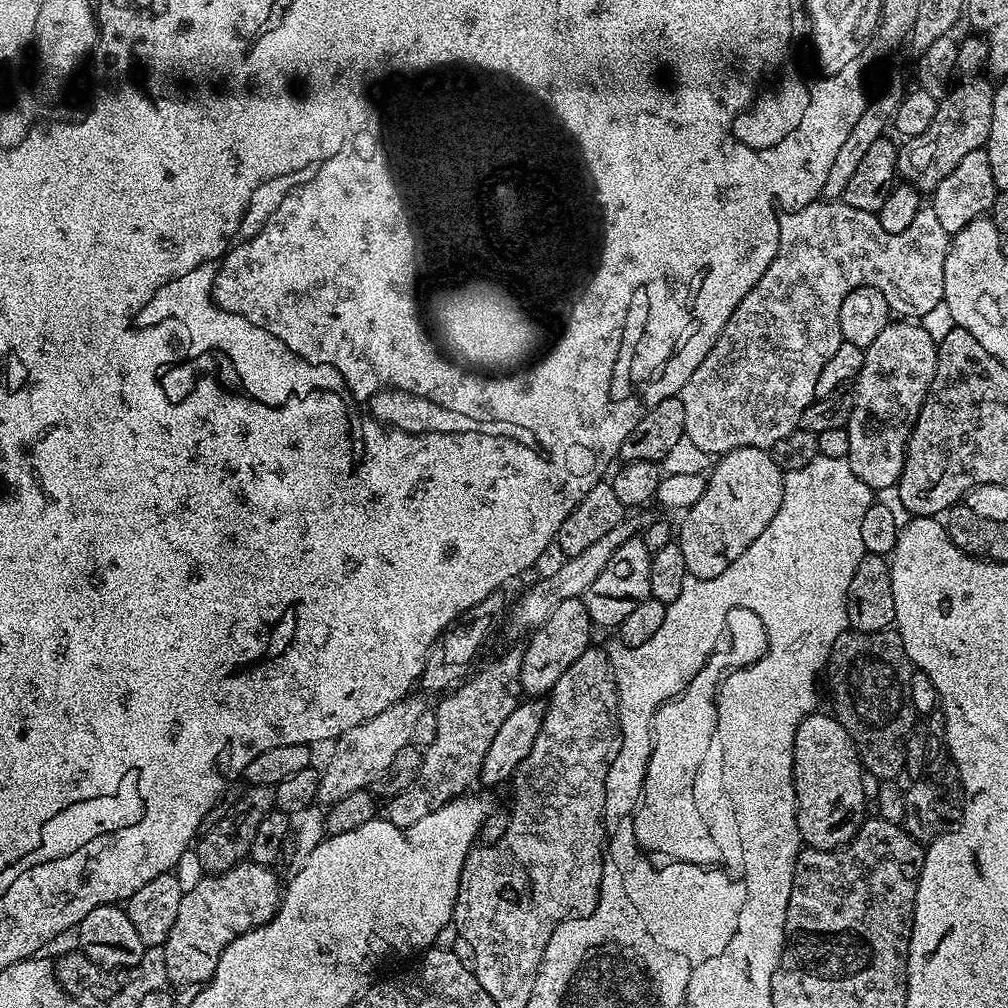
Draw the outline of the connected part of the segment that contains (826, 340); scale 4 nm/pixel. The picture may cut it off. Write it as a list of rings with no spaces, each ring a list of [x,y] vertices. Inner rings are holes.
[[[817,202],[797,212],[781,215],[778,250],[776,256],[770,262],[766,274],[762,274],[762,278],[758,278],[758,282],[750,290],[750,294],[746,294],[746,298],[742,298],[742,302],[738,302],[734,314],[730,314],[730,322],[726,322],[726,326],[720,332],[720,337],[714,342],[714,346],[708,351],[706,358],[702,358],[698,370],[694,370],[694,374],[690,374],[686,386],[678,394],[682,406],[686,410],[684,434],[689,436],[691,441],[701,450],[711,454],[723,454],[735,448],[771,449],[772,444],[778,442],[778,438],[786,438],[786,434],[790,434],[798,427],[802,412],[816,400],[818,374],[822,374],[822,366],[826,366],[826,362],[830,362],[834,350],[838,350],[838,346],[842,342],[840,311],[844,299],[855,288],[877,288],[886,298],[889,309],[895,315],[896,312],[900,315],[897,317],[921,318],[943,301],[944,271],[946,270],[946,254],[948,253],[949,243],[950,234],[946,230],[942,230],[942,225],[938,222],[938,217],[934,215],[931,206],[921,207],[918,218],[914,218],[914,222],[910,222],[910,226],[906,226],[906,230],[902,230],[902,234],[886,234],[886,230],[882,230],[880,217],[877,213],[854,210],[854,206],[843,202]]]

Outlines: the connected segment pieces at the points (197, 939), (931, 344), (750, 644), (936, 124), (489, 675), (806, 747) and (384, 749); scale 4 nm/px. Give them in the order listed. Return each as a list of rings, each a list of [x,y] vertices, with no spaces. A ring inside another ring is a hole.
[[[245,862],[235,864],[230,870],[215,874],[205,874],[202,882],[194,886],[194,890],[184,893],[182,903],[178,905],[178,918],[174,918],[174,930],[170,930],[168,940],[163,944],[166,954],[166,970],[168,983],[172,986],[183,986],[188,983],[205,985],[216,975],[216,967],[230,942],[242,934],[269,924],[280,910],[282,899],[282,880],[275,876],[272,868],[264,868],[261,864]]]
[[[890,322],[882,330],[882,334],[878,334],[878,338],[874,338],[874,342],[870,342],[870,346],[864,349],[862,370],[854,381],[853,408],[846,425],[850,438],[850,450],[846,459],[850,470],[854,470],[854,474],[858,474],[858,478],[862,478],[862,482],[866,482],[868,488],[895,489],[899,485],[908,439],[912,427],[916,424],[920,408],[924,405],[928,387],[932,384],[934,370],[937,367],[936,345],[937,342],[926,334],[920,322]]]
[[[735,608],[726,614],[724,633],[720,636],[718,650],[713,652],[710,659],[704,663],[704,668],[688,683],[686,691],[681,692],[675,700],[667,700],[654,714],[652,719],[652,753],[644,779],[644,792],[640,795],[640,804],[636,807],[630,823],[636,831],[637,842],[645,853],[657,852],[660,856],[668,856],[669,861],[684,861],[703,866],[715,865],[720,856],[720,848],[716,845],[717,837],[703,827],[696,808],[693,807],[692,792],[689,784],[692,782],[693,772],[700,764],[700,756],[705,756],[714,748],[716,735],[716,694],[722,681],[729,674],[739,673],[758,662],[768,649],[768,635],[766,626],[754,610]]]
[[[964,76],[956,89],[953,87],[945,92],[943,99],[937,103],[934,122],[930,122],[930,127],[923,134],[907,137],[899,145],[900,157],[896,163],[899,179],[903,183],[911,184],[922,194],[931,194],[936,191],[938,182],[942,182],[942,178],[946,178],[946,174],[950,174],[950,170],[954,170],[954,166],[958,166],[958,162],[962,162],[962,158],[970,154],[970,150],[984,148],[987,145],[990,126],[994,118],[993,91],[993,81],[988,81],[986,77]]]
[[[519,651],[506,653],[501,660],[486,665],[477,676],[470,677],[457,692],[449,691],[444,697],[449,696],[440,705],[435,705],[438,734],[434,734],[434,742],[423,749],[424,761],[415,782],[405,792],[400,792],[387,801],[386,818],[391,824],[399,828],[414,826],[414,822],[422,822],[422,818],[426,818],[426,814],[434,814],[434,810],[446,806],[452,800],[463,797],[471,789],[468,787],[472,783],[474,785],[477,783],[482,758],[486,758],[486,750],[490,750],[490,742],[494,742],[498,730],[502,727],[502,722],[506,722],[506,718],[510,718],[510,714],[516,709],[518,697],[521,695],[520,658]]]
[[[813,711],[798,726],[792,755],[792,779],[796,781],[796,821],[801,841],[809,848],[831,852],[851,842],[856,831],[864,825],[866,773],[848,731],[838,723],[835,715],[820,711]]]
[[[416,695],[405,696],[403,700],[394,702],[394,706],[382,710],[382,714],[374,714],[374,718],[336,737],[334,741],[336,749],[333,750],[328,765],[320,772],[320,785],[316,794],[321,805],[331,806],[346,798],[346,794],[354,794],[354,790],[375,785],[382,770],[390,766],[394,754],[398,754],[398,750],[402,750],[410,743],[414,722],[418,722],[418,717],[426,710],[423,698]]]

